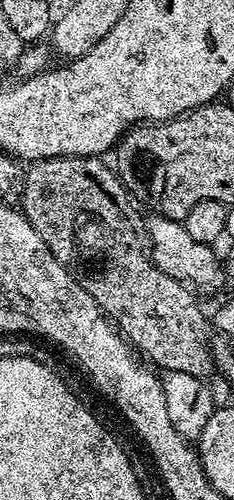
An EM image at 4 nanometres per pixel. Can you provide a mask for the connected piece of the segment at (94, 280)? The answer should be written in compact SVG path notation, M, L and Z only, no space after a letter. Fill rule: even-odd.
M58 156L34 161L26 169L24 178L23 217L31 223L33 230L37 230L37 234L41 234L45 246L53 250L57 262L61 262L75 283L95 299L99 311L114 323L136 353L142 354L156 369L163 368L166 373L180 372L202 377L203 372L213 368L209 316L199 309L191 293L194 291L184 281L169 278L169 274L155 265L149 255L146 235L141 234L140 225L138 228L131 224L131 212L126 204L129 200L127 189L120 182L114 167L107 165L106 168L103 162L93 156Z

